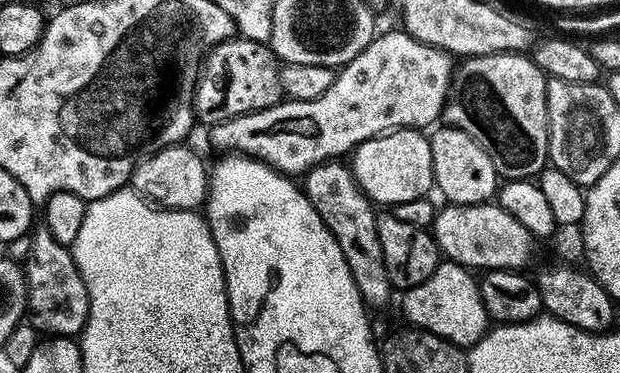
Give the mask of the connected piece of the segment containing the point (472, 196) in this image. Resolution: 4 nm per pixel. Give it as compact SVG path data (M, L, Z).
M453 126L439 127L438 133L430 136L432 166L437 191L442 191L445 203L450 206L476 206L491 203L500 191L500 177L492 158L480 150L480 142L473 140L464 130Z

